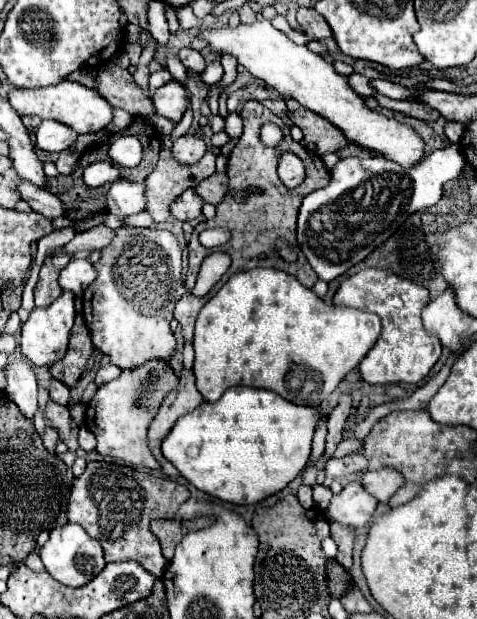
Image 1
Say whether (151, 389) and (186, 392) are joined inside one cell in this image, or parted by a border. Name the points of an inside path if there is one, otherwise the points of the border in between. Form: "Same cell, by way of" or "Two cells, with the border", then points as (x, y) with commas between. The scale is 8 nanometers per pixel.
Two cells, with the border (162, 470), (161, 465), (157, 462), (149, 448), (148, 429), (151, 422), (155, 419), (165, 396), (178, 386), (179, 378)

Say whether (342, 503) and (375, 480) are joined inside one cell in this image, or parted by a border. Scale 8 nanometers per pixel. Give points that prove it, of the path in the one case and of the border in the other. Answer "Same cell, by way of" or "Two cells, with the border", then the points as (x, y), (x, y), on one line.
Two cells, with the border (361, 481), (364, 484), (364, 487), (367, 489), (367, 492), (369, 492), (369, 494), (372, 494), (381, 503), (381, 506)

